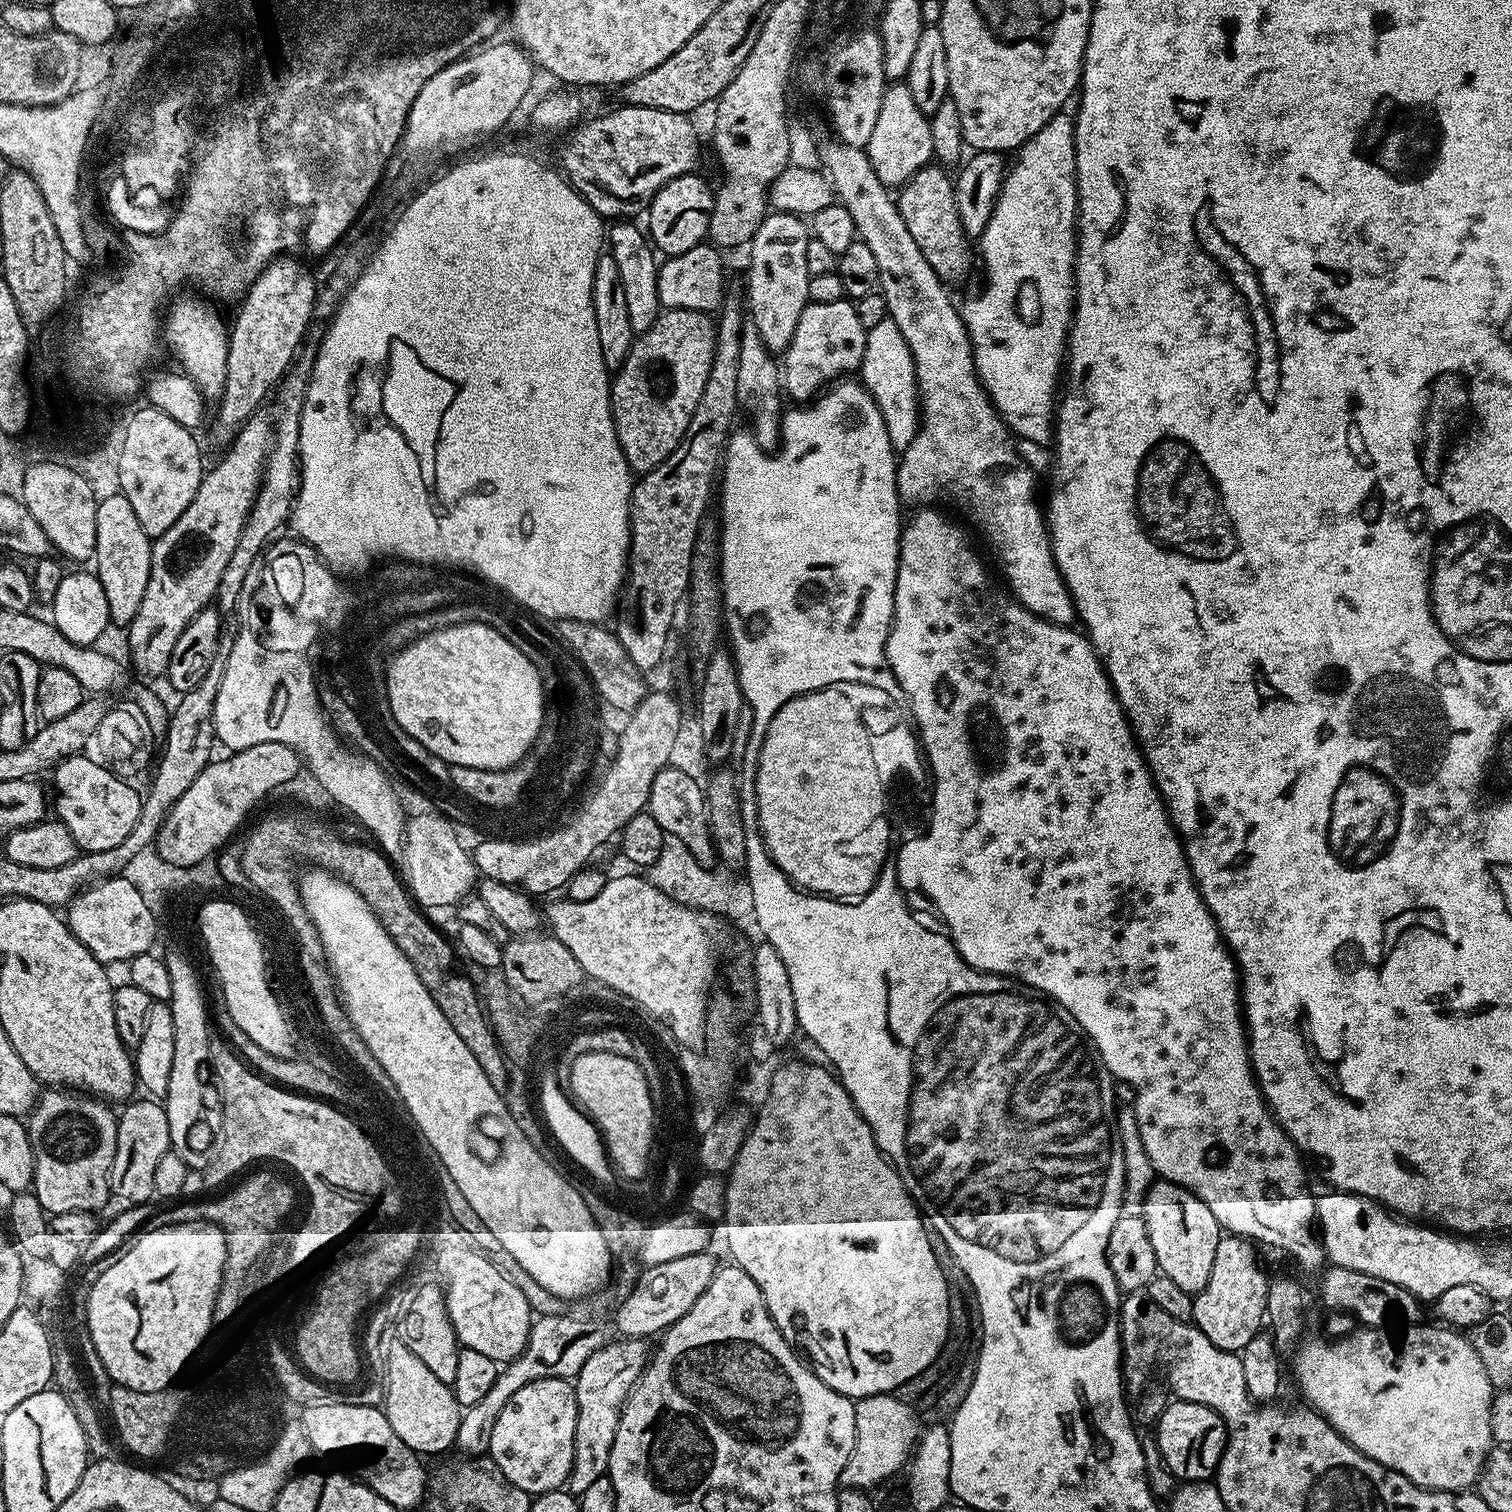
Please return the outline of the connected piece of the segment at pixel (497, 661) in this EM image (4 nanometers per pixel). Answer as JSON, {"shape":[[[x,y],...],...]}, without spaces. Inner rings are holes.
{"shape":[[[463,623],[426,633],[425,636],[420,636],[412,643],[401,647],[393,656],[396,657],[390,662],[387,661],[386,664],[386,691],[388,690],[386,699],[398,726],[406,734],[410,734],[410,738],[417,740],[430,754],[444,760],[449,766],[456,764],[464,767],[481,768],[484,771],[498,771],[500,769],[515,769],[521,763],[521,760],[535,742],[542,726],[546,707],[546,700],[544,700],[546,699],[546,693],[540,684],[538,670],[531,664],[530,658],[526,654],[522,654],[521,650],[518,650],[517,646],[512,646],[506,638],[502,638],[502,635],[498,634],[498,631],[492,629],[490,625]]]}

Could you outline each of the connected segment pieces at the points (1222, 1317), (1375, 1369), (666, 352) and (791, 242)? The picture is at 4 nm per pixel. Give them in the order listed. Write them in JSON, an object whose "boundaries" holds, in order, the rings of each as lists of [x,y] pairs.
{"boundaries":[[[[1231,1234],[1221,1235],[1215,1251],[1213,1270],[1205,1288],[1194,1296],[1191,1323],[1196,1325],[1214,1346],[1227,1352],[1240,1354],[1252,1338],[1262,1332],[1268,1311],[1269,1273],[1264,1273],[1256,1257],[1257,1245],[1253,1241]]],[[[1428,1322],[1405,1327],[1395,1333],[1396,1344],[1391,1331],[1365,1327],[1337,1340],[1305,1339],[1291,1357],[1292,1368],[1309,1400],[1305,1401],[1362,1455],[1432,1492],[1462,1492],[1479,1481],[1480,1471],[1494,1447],[1494,1389],[1467,1335],[1447,1326],[1436,1327],[1440,1328],[1431,1328]]],[[[681,308],[661,311],[654,324],[633,339],[624,363],[615,369],[610,380],[614,430],[622,446],[622,454],[633,473],[643,474],[656,468],[680,444],[680,439],[686,434],[686,426],[690,426],[694,406],[698,406],[698,398],[702,398],[702,386],[706,386],[706,374],[710,374],[715,345],[713,317],[707,312]]],[[[773,211],[765,215],[763,222],[759,224],[758,230],[755,231],[755,234],[749,241],[748,250],[750,250],[750,256],[748,258],[748,296],[746,292],[746,308],[750,321],[755,324],[761,340],[771,352],[782,352],[788,347],[790,341],[793,340],[794,329],[798,324],[799,318],[801,318],[802,310],[805,308],[806,304],[809,303],[809,282],[811,276],[806,266],[806,246],[811,239],[809,225],[801,217],[788,212]]]]}

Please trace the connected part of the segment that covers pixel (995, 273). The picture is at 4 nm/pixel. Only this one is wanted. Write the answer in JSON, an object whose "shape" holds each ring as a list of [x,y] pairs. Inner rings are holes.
{"shape":[[[1061,114],[1050,118],[1050,122],[1046,122],[1046,126],[1042,126],[1042,130],[1038,130],[1038,134],[1034,134],[1034,138],[1030,138],[1018,149],[1015,153],[1014,159],[1016,159],[1016,165],[1007,169],[1004,177],[1004,185],[1000,188],[1000,196],[996,200],[994,210],[990,214],[990,222],[986,222],[986,230],[978,238],[978,244],[980,244],[980,254],[978,250],[978,256],[984,259],[984,289],[980,292],[980,297],[977,300],[968,300],[965,304],[962,304],[962,315],[964,318],[964,325],[968,327],[968,337],[972,340],[972,357],[976,363],[976,375],[980,378],[980,383],[983,384],[984,389],[988,391],[988,396],[992,400],[992,405],[999,412],[1004,423],[1008,425],[1009,429],[1013,433],[1022,434],[1023,438],[1029,439],[1030,442],[1036,442],[1043,445],[1047,445],[1054,436],[1054,413],[1056,405],[1058,403],[1058,381],[1062,376],[1062,365],[1066,360],[1066,345],[1068,343],[1068,334],[1072,326],[1072,309],[1076,303],[1076,237],[1078,235],[1078,201],[1076,199],[1076,125],[1073,117],[1067,114]]]}

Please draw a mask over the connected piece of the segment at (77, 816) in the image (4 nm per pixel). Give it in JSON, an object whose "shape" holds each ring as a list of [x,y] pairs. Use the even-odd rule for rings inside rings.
{"shape":[[[87,754],[64,758],[55,765],[52,774],[52,780],[56,783],[55,815],[70,830],[77,849],[108,852],[118,846],[118,842],[122,842],[130,830],[134,830],[134,822],[140,816],[142,796],[128,785],[131,783],[127,779],[115,776]]]}

